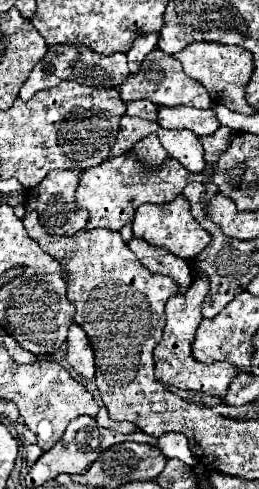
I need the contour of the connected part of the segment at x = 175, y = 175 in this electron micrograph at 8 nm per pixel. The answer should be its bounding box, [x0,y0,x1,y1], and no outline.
[76,126,236,230]

